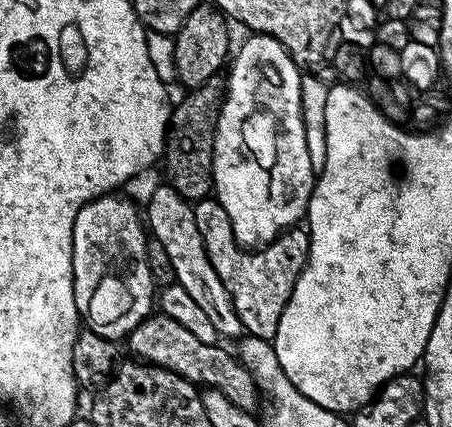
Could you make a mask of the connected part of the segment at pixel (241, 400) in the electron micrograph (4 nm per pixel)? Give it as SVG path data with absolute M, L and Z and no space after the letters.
M152 314L146 320L141 321L137 327L131 331L131 335L126 337L125 344L131 347L131 352L136 361L145 364L155 364L158 368L169 370L173 374L177 374L181 378L185 378L196 386L203 388L215 388L225 398L229 398L229 402L233 402L238 408L248 410L254 409L254 404L258 405L261 400L261 393L256 388L251 372L238 360L234 355L231 356L219 344L206 344L197 339L193 334L189 334L189 330L185 330L185 326L173 322L173 318L162 314Z

